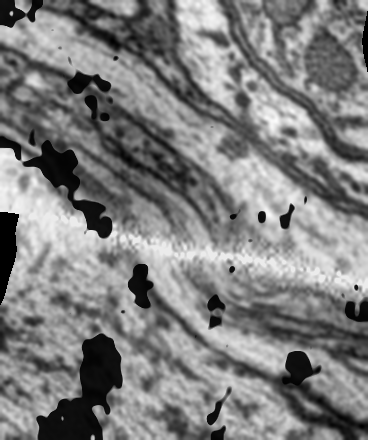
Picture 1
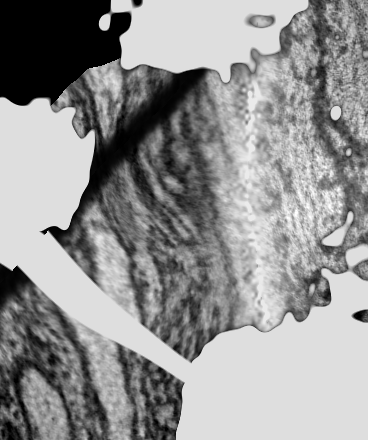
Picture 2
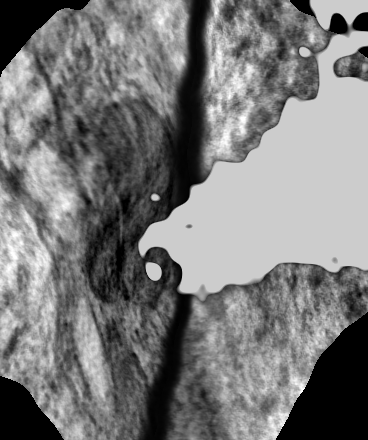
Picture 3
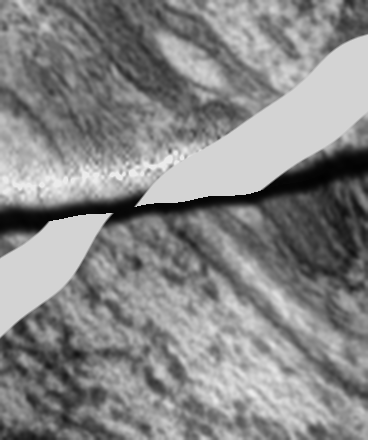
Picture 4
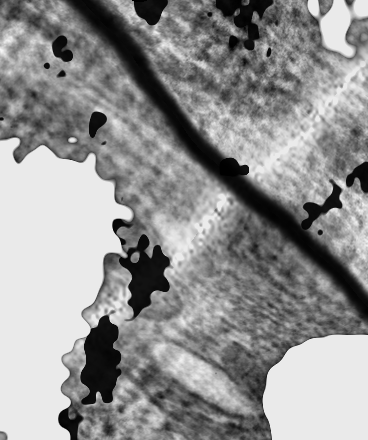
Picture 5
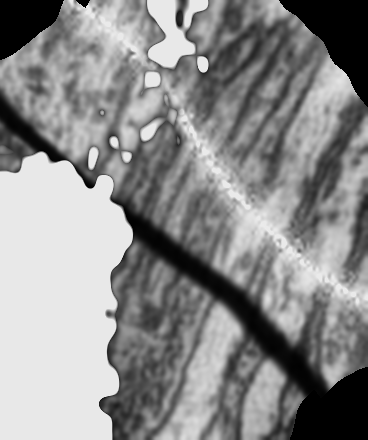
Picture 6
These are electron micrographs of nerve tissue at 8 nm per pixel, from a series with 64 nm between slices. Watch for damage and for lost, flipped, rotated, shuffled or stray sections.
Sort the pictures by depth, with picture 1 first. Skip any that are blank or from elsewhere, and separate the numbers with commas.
1, 6, 2, 5, 3, 4

